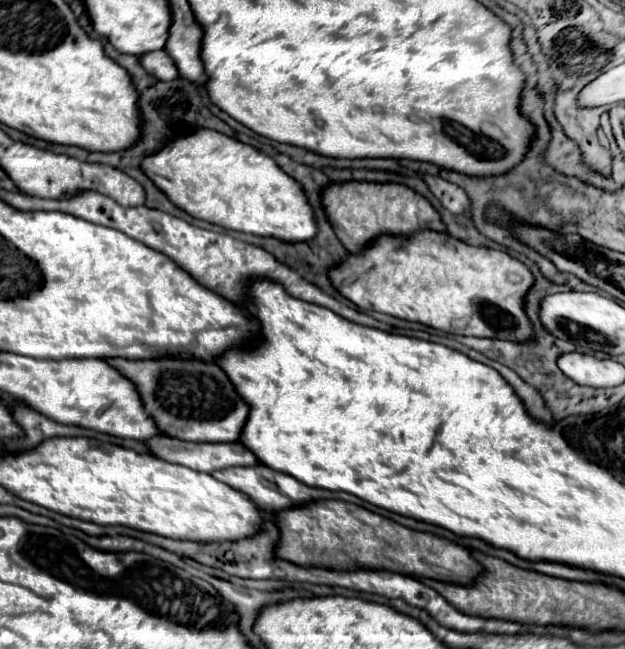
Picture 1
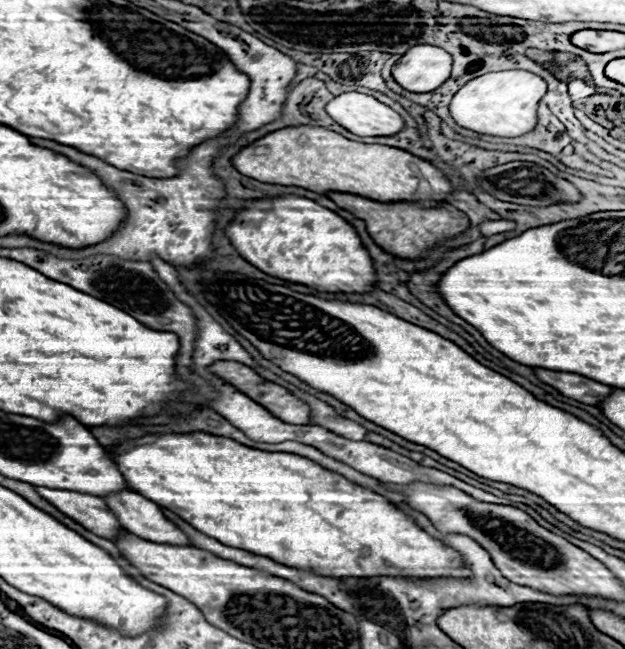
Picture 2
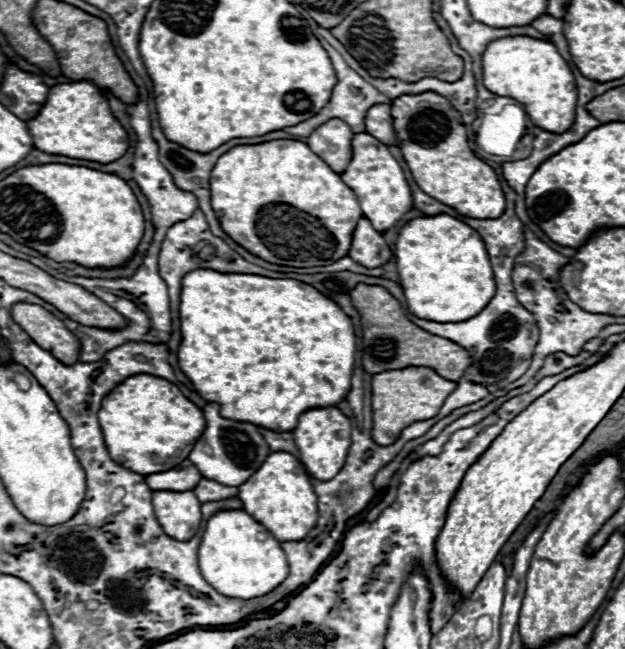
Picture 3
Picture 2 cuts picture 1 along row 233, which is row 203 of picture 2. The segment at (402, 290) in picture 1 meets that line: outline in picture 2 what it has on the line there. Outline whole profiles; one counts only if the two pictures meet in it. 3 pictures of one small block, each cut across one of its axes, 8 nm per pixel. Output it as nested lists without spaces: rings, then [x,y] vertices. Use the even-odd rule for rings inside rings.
[[[302,124],[270,132],[236,152],[230,162],[244,176],[260,182],[300,186],[320,194],[326,190],[346,190],[350,194],[374,198],[380,202],[406,200],[418,202],[422,206],[438,206],[452,190],[450,182],[438,168],[410,152],[382,144],[352,142],[322,126]]]

